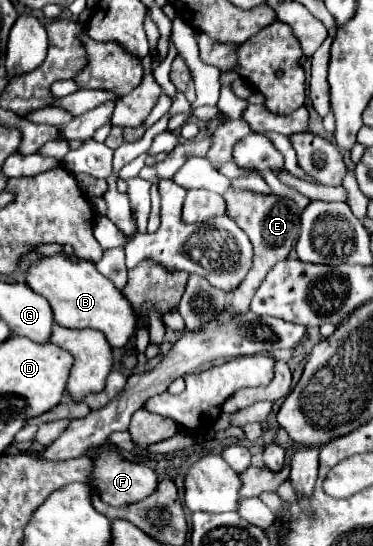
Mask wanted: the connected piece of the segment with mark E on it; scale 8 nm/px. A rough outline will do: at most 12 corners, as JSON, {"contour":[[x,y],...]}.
{"contour":[[230,186],[228,216],[248,234],[254,266],[232,292],[230,314],[252,296],[298,238],[290,198]]}

